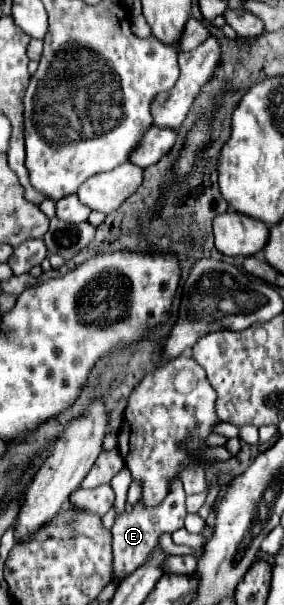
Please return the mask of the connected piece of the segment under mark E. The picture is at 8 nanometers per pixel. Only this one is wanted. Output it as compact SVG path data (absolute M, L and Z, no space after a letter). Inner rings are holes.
M174 482L170 494L166 496L166 500L156 506L156 508L144 508L140 502L134 504L134 510L128 514L120 514L116 516L116 522L112 526L112 581L117 579L123 580L129 576L136 568L141 566L150 554L152 548L158 546L158 534L162 532L174 532L178 528L184 526L184 516L186 516L186 508L184 508L184 490L182 490L182 482Z

